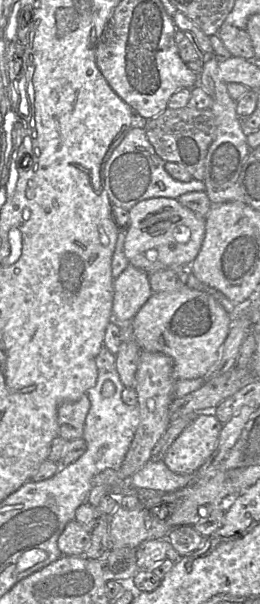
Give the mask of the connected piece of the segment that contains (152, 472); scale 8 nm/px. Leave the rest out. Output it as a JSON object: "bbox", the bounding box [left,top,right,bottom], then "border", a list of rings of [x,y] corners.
{"bbox":[128,460,193,492],"border":[[[149,460],[128,480],[128,485],[133,489],[174,492],[191,484],[193,478],[173,473],[163,461]]]}

